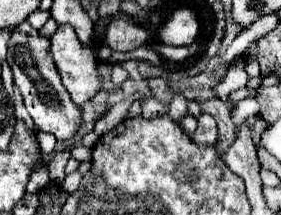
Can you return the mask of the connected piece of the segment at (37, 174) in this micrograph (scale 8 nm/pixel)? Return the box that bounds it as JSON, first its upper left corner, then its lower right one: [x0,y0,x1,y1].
[27,165,49,193]

